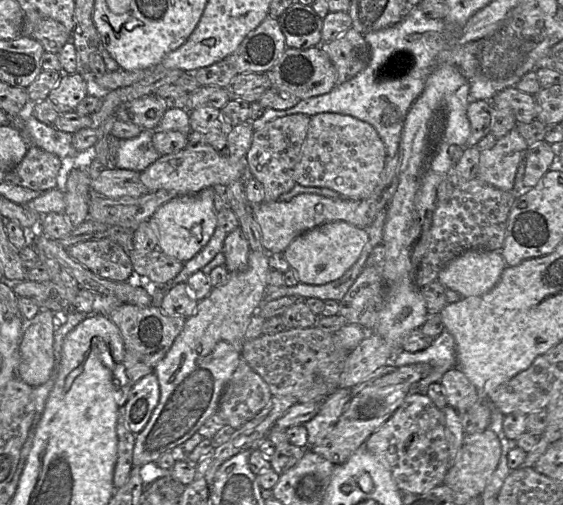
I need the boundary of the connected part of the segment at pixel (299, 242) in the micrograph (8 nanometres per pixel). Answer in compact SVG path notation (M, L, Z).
M334 221L297 236L283 255L300 283L323 285L340 278L358 260L367 241L366 229Z

